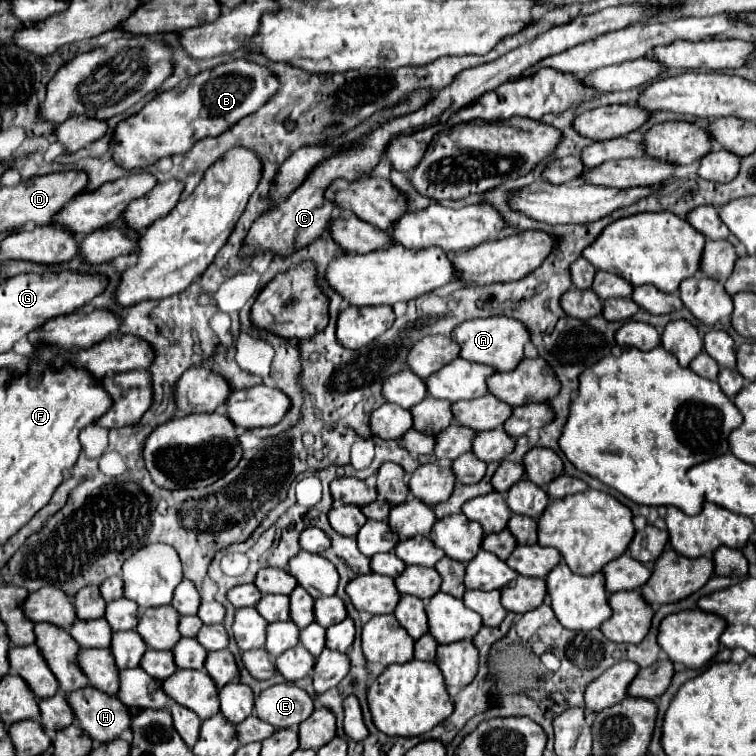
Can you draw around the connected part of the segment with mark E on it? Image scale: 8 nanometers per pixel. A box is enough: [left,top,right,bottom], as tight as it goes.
[254,683,314,727]

